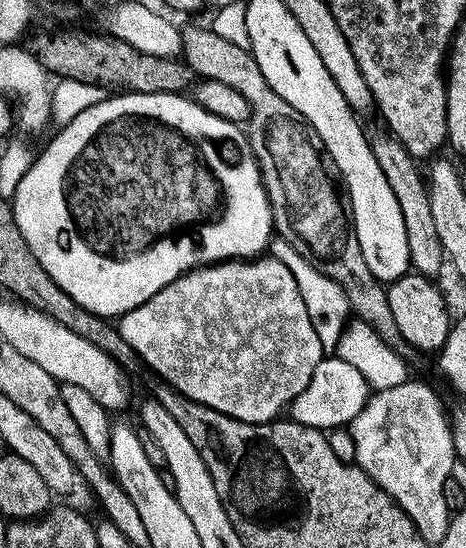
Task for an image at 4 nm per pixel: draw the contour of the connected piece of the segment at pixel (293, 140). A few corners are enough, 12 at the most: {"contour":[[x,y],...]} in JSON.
{"contour":[[195,25],[196,78],[251,105],[245,132],[274,232],[406,350],[340,190],[250,48]]}

